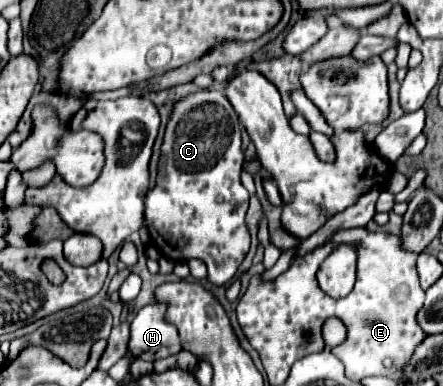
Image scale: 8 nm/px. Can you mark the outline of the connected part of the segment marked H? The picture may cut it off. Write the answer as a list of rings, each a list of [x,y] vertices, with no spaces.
[[[149,304],[137,312],[129,340],[129,352],[135,358],[153,362],[183,350],[177,328],[165,320],[165,310],[165,304]]]

